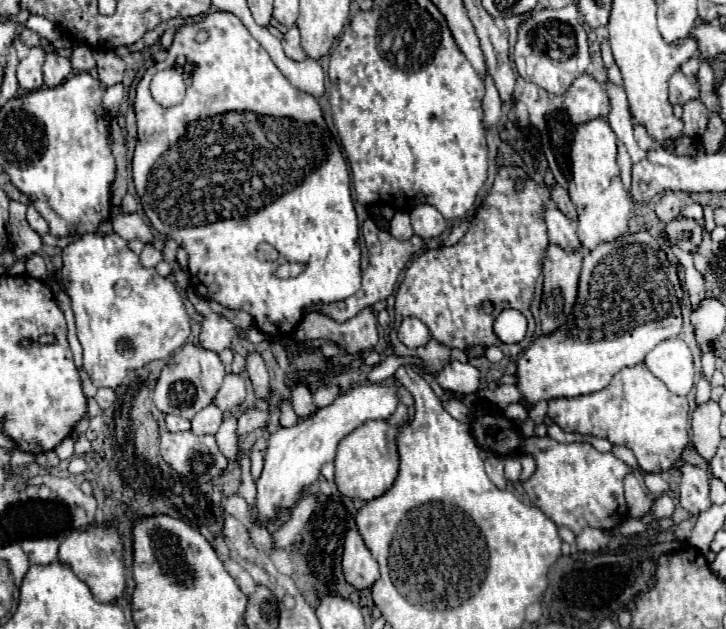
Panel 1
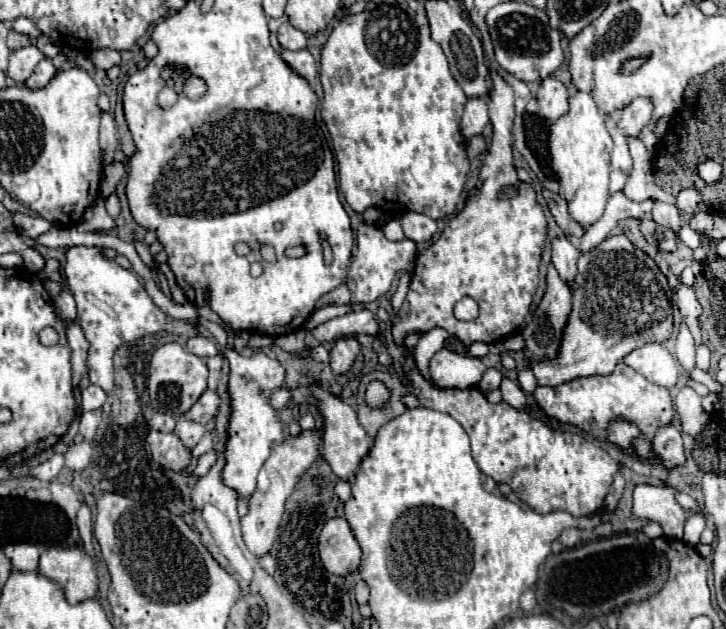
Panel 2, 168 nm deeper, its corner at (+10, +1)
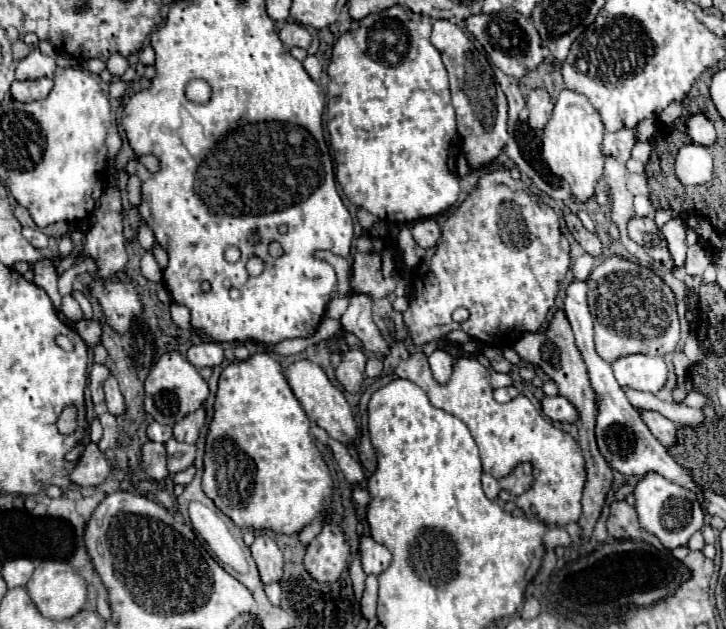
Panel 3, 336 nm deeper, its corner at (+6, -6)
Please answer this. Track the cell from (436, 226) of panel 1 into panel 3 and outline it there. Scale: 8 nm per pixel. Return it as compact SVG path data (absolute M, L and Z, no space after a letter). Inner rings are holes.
M432 218L418 220L412 224L412 236L420 248L432 248L440 238L440 228Z

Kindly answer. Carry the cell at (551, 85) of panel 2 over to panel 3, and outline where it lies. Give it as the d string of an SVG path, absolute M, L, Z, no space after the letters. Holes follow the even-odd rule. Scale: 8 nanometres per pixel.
M532 90L530 94L526 94L526 108L530 112L528 116L528 124L534 130L542 130L546 126L546 122L552 116L552 98L546 90Z

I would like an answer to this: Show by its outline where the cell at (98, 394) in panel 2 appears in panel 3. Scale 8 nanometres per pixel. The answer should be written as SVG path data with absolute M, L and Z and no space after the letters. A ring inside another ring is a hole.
M94 364L90 370L90 394L94 404L104 400L104 392L102 392L102 384L104 380L110 376L110 370L106 368L106 364Z

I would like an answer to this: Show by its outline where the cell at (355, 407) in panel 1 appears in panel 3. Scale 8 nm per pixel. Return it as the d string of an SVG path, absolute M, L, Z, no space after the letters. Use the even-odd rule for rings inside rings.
M258 536L250 546L252 558L256 560L262 584L282 580L282 552L270 536Z

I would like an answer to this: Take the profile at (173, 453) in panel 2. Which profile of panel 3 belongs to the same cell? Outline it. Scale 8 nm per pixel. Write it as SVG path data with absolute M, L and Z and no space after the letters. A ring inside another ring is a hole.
M150 440L144 442L144 446L142 446L142 466L150 474L150 478L160 482L160 480L170 476L170 472L166 468L166 460L168 460L168 454L166 454L164 444L150 442Z

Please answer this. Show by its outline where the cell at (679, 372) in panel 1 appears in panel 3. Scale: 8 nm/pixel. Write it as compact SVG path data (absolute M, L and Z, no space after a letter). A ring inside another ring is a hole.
M630 354L626 358L618 358L612 364L612 370L620 386L652 394L656 394L668 378L668 366L660 356Z

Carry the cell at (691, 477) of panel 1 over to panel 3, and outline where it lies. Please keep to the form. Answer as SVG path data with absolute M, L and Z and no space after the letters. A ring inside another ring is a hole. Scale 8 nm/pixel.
M636 408L636 412L640 414L640 418L644 420L644 424L650 428L650 432L654 434L654 438L662 444L662 446L672 446L676 442L676 424L672 420L668 420L666 416L662 416L660 412L654 410L644 410L644 408Z

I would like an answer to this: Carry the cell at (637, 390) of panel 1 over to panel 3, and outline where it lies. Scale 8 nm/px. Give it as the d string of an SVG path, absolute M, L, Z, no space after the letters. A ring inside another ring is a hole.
M544 396L542 398L542 412L554 422L576 422L578 420L576 408L564 396L554 396L554 398Z

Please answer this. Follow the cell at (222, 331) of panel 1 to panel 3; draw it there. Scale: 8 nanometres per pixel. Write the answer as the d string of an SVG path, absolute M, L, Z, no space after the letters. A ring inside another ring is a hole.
M202 342L198 346L190 346L186 352L186 358L196 368L204 368L204 366L214 368L214 366L222 364L224 352L218 342Z

